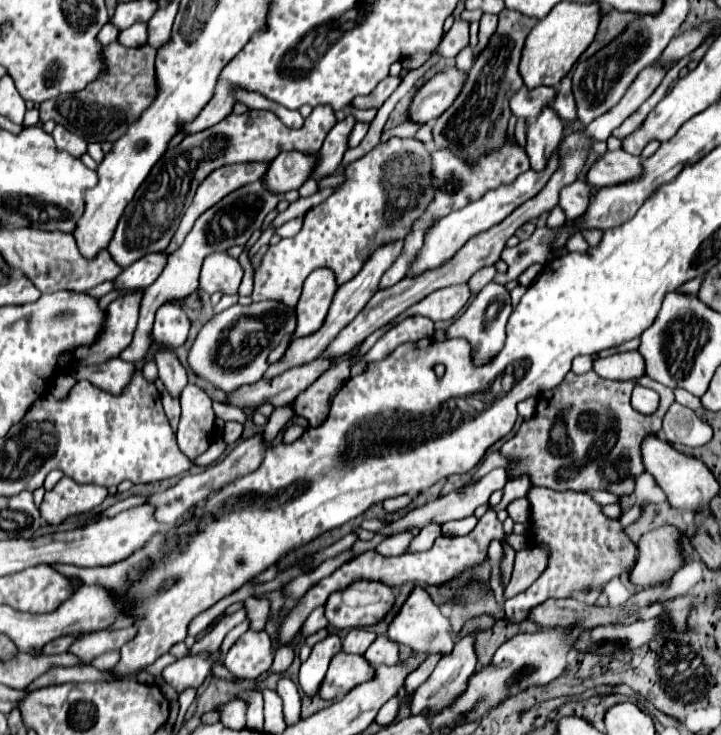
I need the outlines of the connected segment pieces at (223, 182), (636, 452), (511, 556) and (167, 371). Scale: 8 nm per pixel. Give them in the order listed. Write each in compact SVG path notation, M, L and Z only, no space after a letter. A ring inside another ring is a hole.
M244 163L244 165L224 165L224 167L216 169L214 173L210 173L200 183L200 187L196 191L196 197L194 197L190 209L186 211L186 215L182 217L180 229L176 231L176 235L174 235L172 243L168 245L166 253L174 253L182 245L182 241L186 239L186 235L192 229L194 221L206 209L210 209L214 203L218 203L230 191L258 181L264 171L266 171L266 163Z
M594 371L576 375L568 373L566 379L552 391L538 397L534 417L526 419L512 439L500 451L516 461L508 477L530 473L532 485L550 487L556 491L610 491L614 495L630 495L636 477L644 473L640 461L640 445L644 437L662 431L662 419L674 403L674 391L640 377L640 381L608 381ZM636 385L660 393L660 407L654 415L646 417L630 407L630 395Z
M501 542L504 547L504 559L502 559L502 584L507 586L514 566L516 551L512 549L507 543Z
M158 349L156 351L156 365L160 371L160 381L164 383L166 391L172 397L180 397L180 391L184 391L186 381L186 369L180 365L176 355L170 349Z

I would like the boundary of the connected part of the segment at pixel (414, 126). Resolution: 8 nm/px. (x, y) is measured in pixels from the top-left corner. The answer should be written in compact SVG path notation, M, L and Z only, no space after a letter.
M406 122L401 124L391 130L385 131L382 133L380 141L387 141L390 137L397 136L401 138L410 138L414 137L417 131L420 129L422 124Z

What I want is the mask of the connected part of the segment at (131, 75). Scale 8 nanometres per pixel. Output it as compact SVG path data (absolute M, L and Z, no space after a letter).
M118 41L106 45L102 49L104 69L100 71L100 77L88 83L80 93L64 93L64 97L40 103L40 119L54 119L86 141L114 143L128 131L128 125L132 125L132 121L136 121L136 117L140 117L156 99L154 59L156 49L152 49L152 45L124 47Z

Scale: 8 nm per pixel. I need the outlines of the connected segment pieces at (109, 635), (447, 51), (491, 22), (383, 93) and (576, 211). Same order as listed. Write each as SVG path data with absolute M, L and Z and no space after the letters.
M120 629L120 631L98 631L98 633L92 633L92 635L84 635L80 637L72 647L70 651L76 653L78 657L82 657L84 665L96 657L96 655L102 655L106 651L112 651L112 649L118 649L120 645L124 645L124 641L130 641L134 637L134 631L132 629Z
M456 19L454 25L452 25L452 29L444 35L444 39L442 39L438 51L440 51L442 57L454 59L464 47L468 47L468 43L470 43L470 37L468 37L468 23Z
M488 13L482 15L482 19L480 19L480 43L478 43L478 49L474 51L474 55L478 55L478 51L488 43L490 35L496 31L496 25L498 25L496 15L488 15Z
M388 75L384 81L378 83L378 87L370 95L355 97L352 103L356 107L380 107L398 89L400 83L402 83L402 77Z
M580 179L566 185L560 191L560 203L558 205L564 209L568 219L576 219L588 209L590 191L592 191L592 187L586 181L580 181Z

